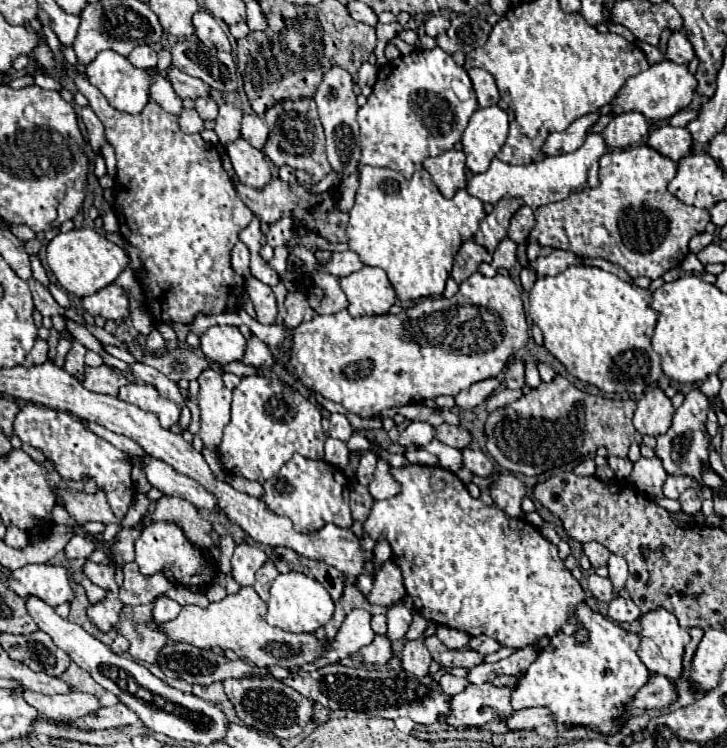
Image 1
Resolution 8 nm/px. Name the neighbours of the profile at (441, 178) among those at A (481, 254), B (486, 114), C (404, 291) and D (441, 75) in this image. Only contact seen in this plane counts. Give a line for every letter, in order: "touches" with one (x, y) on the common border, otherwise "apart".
A: apart
B: touches (465, 161)
C: touches (438, 188)
D: touches (435, 155)

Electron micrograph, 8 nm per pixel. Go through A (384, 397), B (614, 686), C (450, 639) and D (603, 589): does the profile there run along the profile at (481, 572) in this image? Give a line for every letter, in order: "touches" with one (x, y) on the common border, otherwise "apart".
A: apart
B: touches (568, 619)
C: touches (455, 628)
D: touches (583, 588)

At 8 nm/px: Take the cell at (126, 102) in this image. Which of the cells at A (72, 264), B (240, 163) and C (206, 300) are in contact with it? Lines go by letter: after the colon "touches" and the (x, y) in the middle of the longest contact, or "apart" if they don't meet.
A: apart
B: apart
C: touches (111, 104)

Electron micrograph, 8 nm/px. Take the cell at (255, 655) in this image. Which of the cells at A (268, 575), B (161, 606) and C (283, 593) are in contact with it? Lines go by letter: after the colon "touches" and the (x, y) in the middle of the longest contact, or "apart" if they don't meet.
A: touches (258, 595)
B: touches (173, 619)
C: touches (282, 628)

